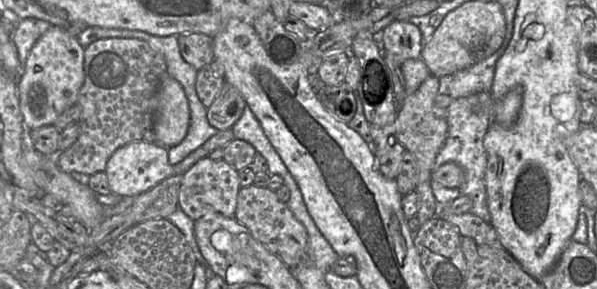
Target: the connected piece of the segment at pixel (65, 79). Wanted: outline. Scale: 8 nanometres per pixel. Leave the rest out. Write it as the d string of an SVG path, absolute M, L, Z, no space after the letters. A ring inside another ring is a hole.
M50 26L36 40L17 80L19 108L28 130L52 125L66 108L77 103L84 80L83 65L84 48L61 26Z

